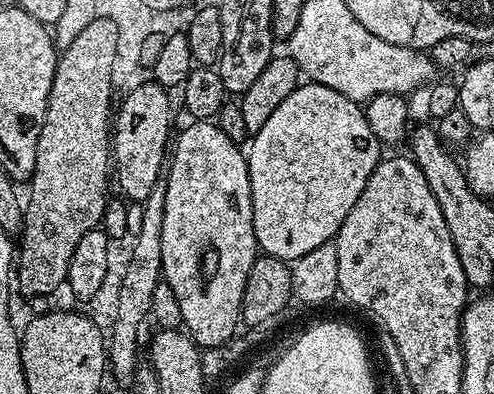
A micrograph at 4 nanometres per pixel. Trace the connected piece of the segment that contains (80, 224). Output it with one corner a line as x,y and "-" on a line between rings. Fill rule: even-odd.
97,17
93,24
88,24
73,40
73,44
62,47
55,63
55,75
53,76
53,88
49,92
49,108
45,112
45,124
41,128
41,136
37,140
37,164
33,176
29,179
31,195
26,195
25,209
23,212
23,228
17,238
17,290
23,294
51,294
58,286
62,287
67,281
69,272
69,260
73,260
73,252
85,232
96,229
102,223
103,213
109,201
107,194
107,178
109,182
109,167
113,162
111,144
113,141
113,102
111,106
111,94
113,95
113,68
118,52
117,25
111,18

